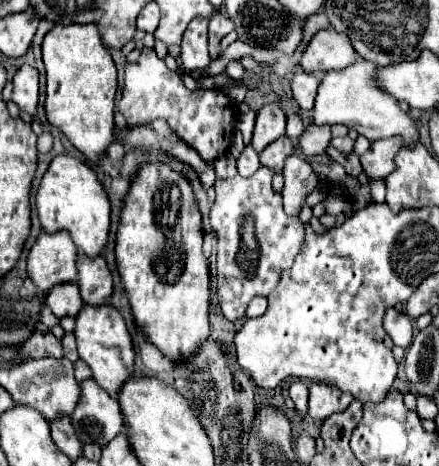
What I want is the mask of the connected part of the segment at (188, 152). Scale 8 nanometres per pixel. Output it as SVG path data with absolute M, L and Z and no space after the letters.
M163 120L145 124L145 126L135 126L135 128L127 126L127 132L121 138L123 138L123 144L143 148L149 152L163 152L191 166L199 176L201 186L205 188L211 188L215 184L215 170L209 164L205 164L195 150L191 150L185 142L181 142Z

